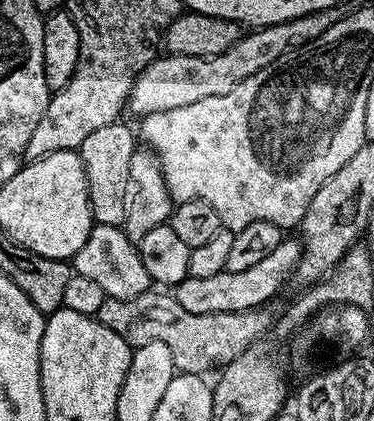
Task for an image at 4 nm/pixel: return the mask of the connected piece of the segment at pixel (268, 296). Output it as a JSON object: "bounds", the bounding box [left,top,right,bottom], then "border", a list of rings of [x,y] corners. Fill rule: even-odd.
{"bounds":[174,237,302,313],"border":[[[286,237],[270,257],[266,257],[259,265],[251,269],[242,269],[242,273],[214,273],[214,277],[188,277],[176,284],[174,297],[182,309],[190,313],[234,313],[249,311],[255,307],[271,304],[272,298],[284,287],[284,282],[291,280],[296,274],[296,266],[300,260],[302,243],[299,238]]]}

